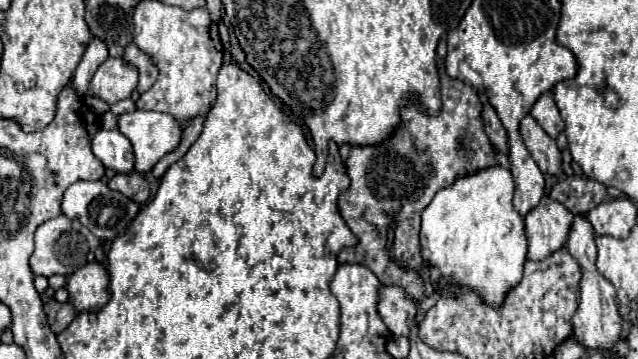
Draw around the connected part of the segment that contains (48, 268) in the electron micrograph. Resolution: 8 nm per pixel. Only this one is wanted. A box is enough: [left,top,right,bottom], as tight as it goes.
[30,214,100,278]

